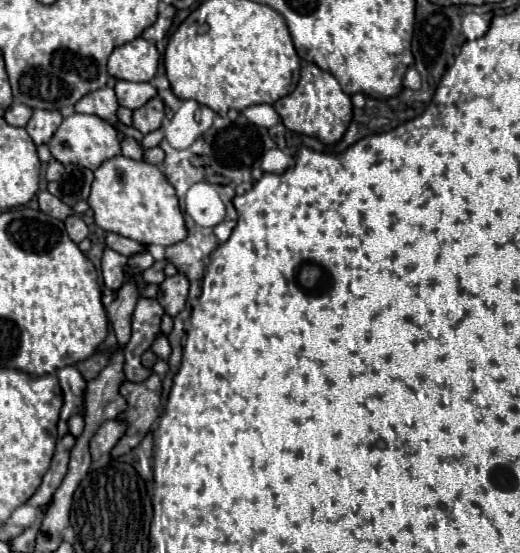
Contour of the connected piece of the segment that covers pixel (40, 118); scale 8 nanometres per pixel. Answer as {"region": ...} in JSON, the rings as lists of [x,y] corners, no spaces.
{"region":[[[36,109],[32,119],[26,125],[26,131],[32,137],[34,145],[38,147],[38,145],[46,145],[52,139],[52,135],[60,127],[60,123],[62,123],[60,111],[42,111],[42,109]]]}

